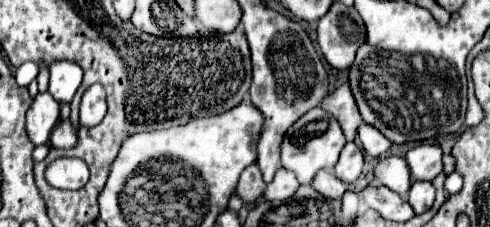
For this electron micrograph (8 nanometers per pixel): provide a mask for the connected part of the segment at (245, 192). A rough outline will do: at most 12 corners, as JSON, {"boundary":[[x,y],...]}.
{"boundary":[[258,164],[242,172],[236,192],[252,204],[262,198],[264,180]]}

